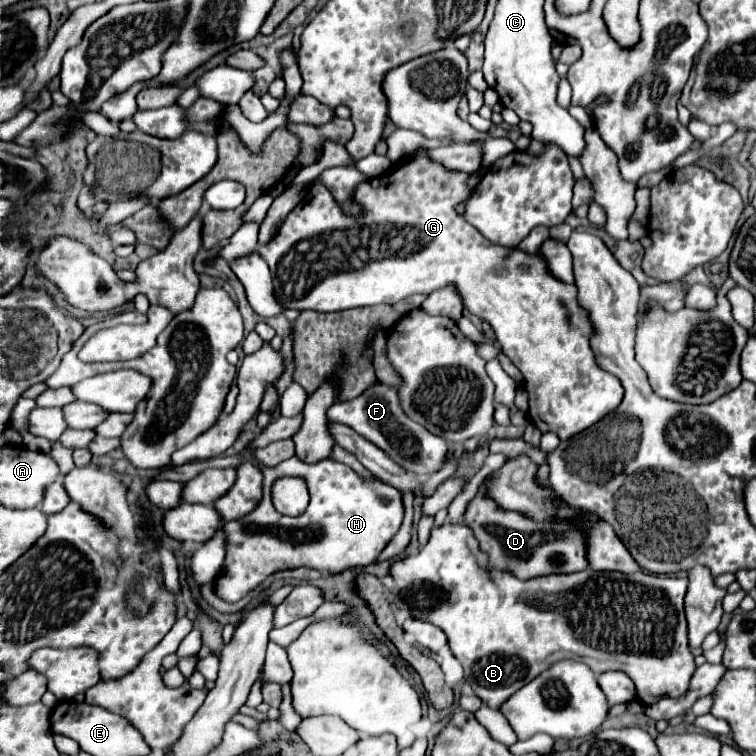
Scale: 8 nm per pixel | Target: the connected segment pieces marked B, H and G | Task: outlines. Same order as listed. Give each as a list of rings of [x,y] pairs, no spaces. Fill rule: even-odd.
[[[459,521],[455,525],[443,523],[441,527],[433,527],[429,543],[419,553],[391,563],[391,577],[395,579],[393,595],[397,601],[403,601],[411,609],[413,617],[435,623],[445,631],[453,655],[465,669],[467,683],[491,709],[499,709],[513,693],[535,679],[545,669],[545,661],[557,651],[617,661],[617,665],[621,665],[621,669],[633,679],[637,699],[645,705],[651,705],[657,697],[681,697],[689,689],[695,661],[687,645],[687,623],[683,611],[687,576],[579,571],[521,581],[509,571],[489,567],[487,555],[479,549],[479,541],[473,531]],[[431,593],[437,593],[437,601],[431,601]]]
[[[293,456],[277,467],[263,467],[263,475],[265,483],[259,507],[243,519],[229,521],[223,527],[227,533],[227,557],[215,581],[215,589],[225,601],[239,601],[279,569],[311,567],[327,575],[349,567],[367,567],[401,527],[401,493],[383,481],[365,483],[355,471],[335,459],[323,459],[309,465]],[[281,477],[303,477],[307,481],[309,507],[299,517],[285,517],[273,507],[271,488]]]
[[[415,151],[415,155],[411,159],[407,159],[405,163],[401,163],[397,169],[393,167],[387,175],[383,177],[375,177],[375,179],[369,179],[365,181],[361,187],[355,189],[355,201],[359,201],[367,213],[361,215],[361,217],[349,217],[345,215],[339,205],[335,203],[333,195],[329,193],[329,189],[315,181],[311,187],[307,187],[307,193],[303,197],[303,201],[287,215],[285,223],[281,225],[279,233],[275,235],[275,239],[271,239],[269,243],[265,245],[259,245],[259,255],[263,255],[263,259],[267,261],[269,269],[271,269],[271,275],[273,275],[273,283],[275,283],[275,297],[279,299],[279,303],[283,303],[285,309],[313,309],[313,311],[321,311],[321,313],[327,313],[327,311],[345,311],[345,309],[353,309],[353,307],[369,307],[369,305],[379,305],[379,303],[397,303],[409,295],[415,295],[415,293],[423,293],[423,295],[429,295],[449,283],[453,283],[457,287],[457,291],[461,293],[463,297],[463,303],[465,307],[485,319],[495,335],[497,335],[497,341],[503,349],[505,355],[509,355],[509,359],[513,361],[513,365],[521,371],[523,375],[523,381],[525,381],[525,391],[529,393],[529,421],[535,423],[541,433],[547,433],[547,431],[553,431],[559,435],[559,439],[569,439],[571,435],[577,435],[579,431],[595,425],[599,419],[603,419],[607,413],[611,413],[615,407],[619,407],[621,399],[623,399],[623,385],[621,381],[603,371],[599,365],[597,365],[597,359],[595,359],[595,353],[589,345],[589,339],[593,335],[593,325],[591,321],[587,319],[589,313],[579,305],[577,301],[577,287],[575,285],[565,285],[565,283],[559,283],[555,281],[547,267],[545,267],[545,261],[539,257],[539,255],[529,255],[529,253],[523,253],[519,249],[505,249],[505,247],[499,247],[499,245],[493,245],[491,241],[487,241],[475,227],[471,227],[465,219],[461,219],[457,213],[455,213],[455,203],[461,203],[465,201],[469,195],[471,195],[471,189],[467,187],[467,173],[455,173],[455,171],[443,171],[443,167],[439,167],[439,163],[429,163],[429,159],[423,155],[423,151]]]

